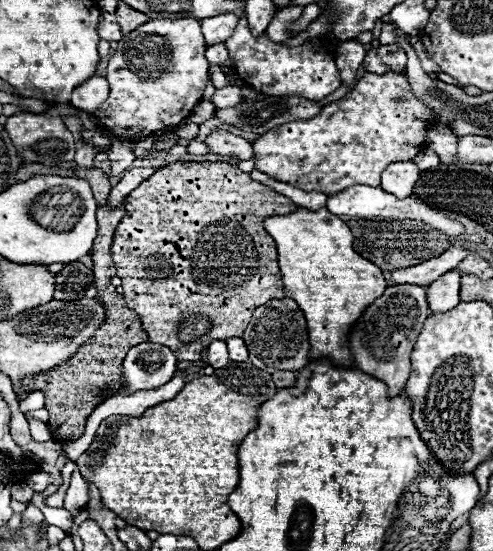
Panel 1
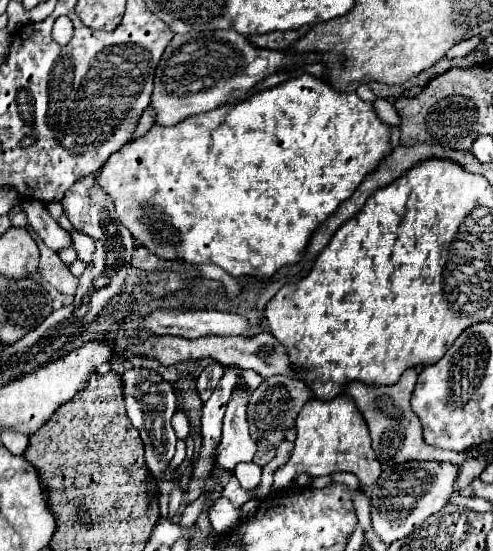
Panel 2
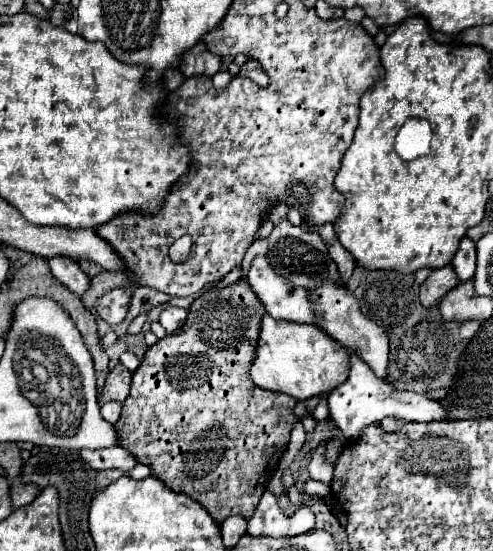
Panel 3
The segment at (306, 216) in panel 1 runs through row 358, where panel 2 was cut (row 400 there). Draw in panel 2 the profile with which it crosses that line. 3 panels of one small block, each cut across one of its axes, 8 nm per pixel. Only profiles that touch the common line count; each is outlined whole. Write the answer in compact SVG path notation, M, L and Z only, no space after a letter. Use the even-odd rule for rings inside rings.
M348 394L336 396L332 400L308 400L306 406L300 410L298 418L296 418L296 426L298 426L298 438L294 442L294 452L290 456L290 460L278 468L274 472L274 490L282 490L288 488L290 482L300 474L306 472L310 476L328 476L332 472L350 472L360 480L360 488L366 488L370 484L374 484L382 472L382 466L376 462L376 456L372 454L372 446L370 446L370 434L364 422L364 416L360 414L360 410L356 408L354 400L348 398Z

